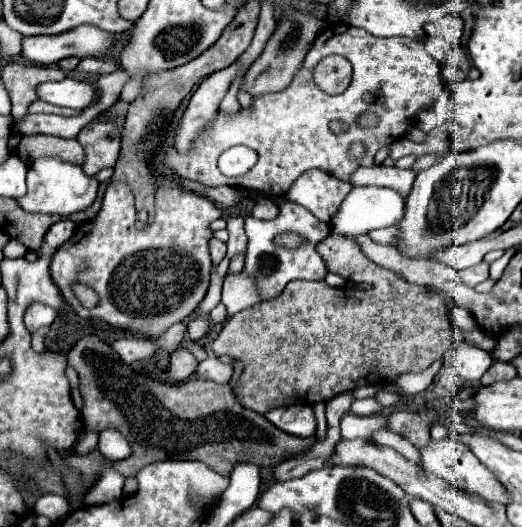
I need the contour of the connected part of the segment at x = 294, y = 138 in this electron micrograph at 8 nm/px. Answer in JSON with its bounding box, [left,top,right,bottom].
[167,24,445,196]

